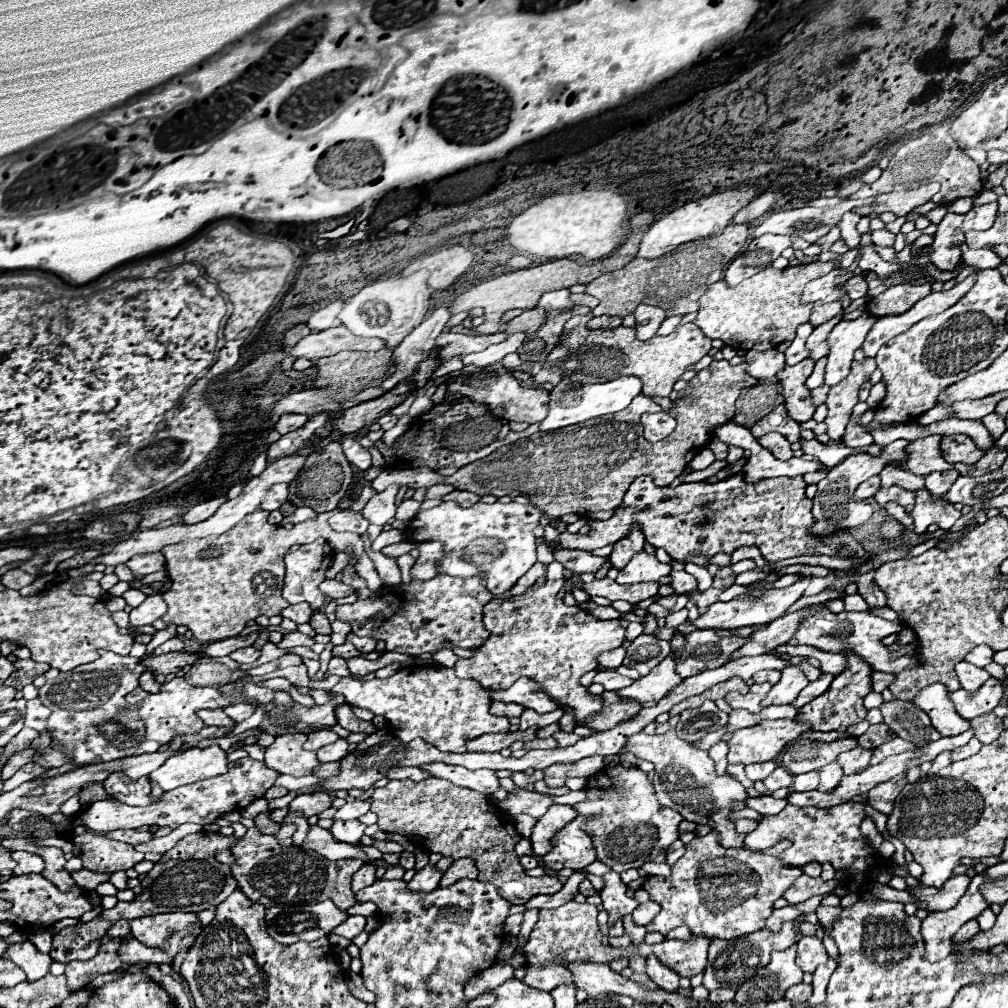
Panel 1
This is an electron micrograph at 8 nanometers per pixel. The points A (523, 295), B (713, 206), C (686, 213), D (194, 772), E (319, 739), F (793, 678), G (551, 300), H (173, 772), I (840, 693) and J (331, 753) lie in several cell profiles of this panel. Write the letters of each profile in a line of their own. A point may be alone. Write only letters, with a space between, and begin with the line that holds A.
A
B C
D H
E
F
G
I
J

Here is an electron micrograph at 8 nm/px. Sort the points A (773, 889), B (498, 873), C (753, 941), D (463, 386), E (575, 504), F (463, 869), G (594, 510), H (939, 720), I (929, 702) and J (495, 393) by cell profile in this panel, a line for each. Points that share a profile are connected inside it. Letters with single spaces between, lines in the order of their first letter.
A
B
C
D J
E G
F
H I

